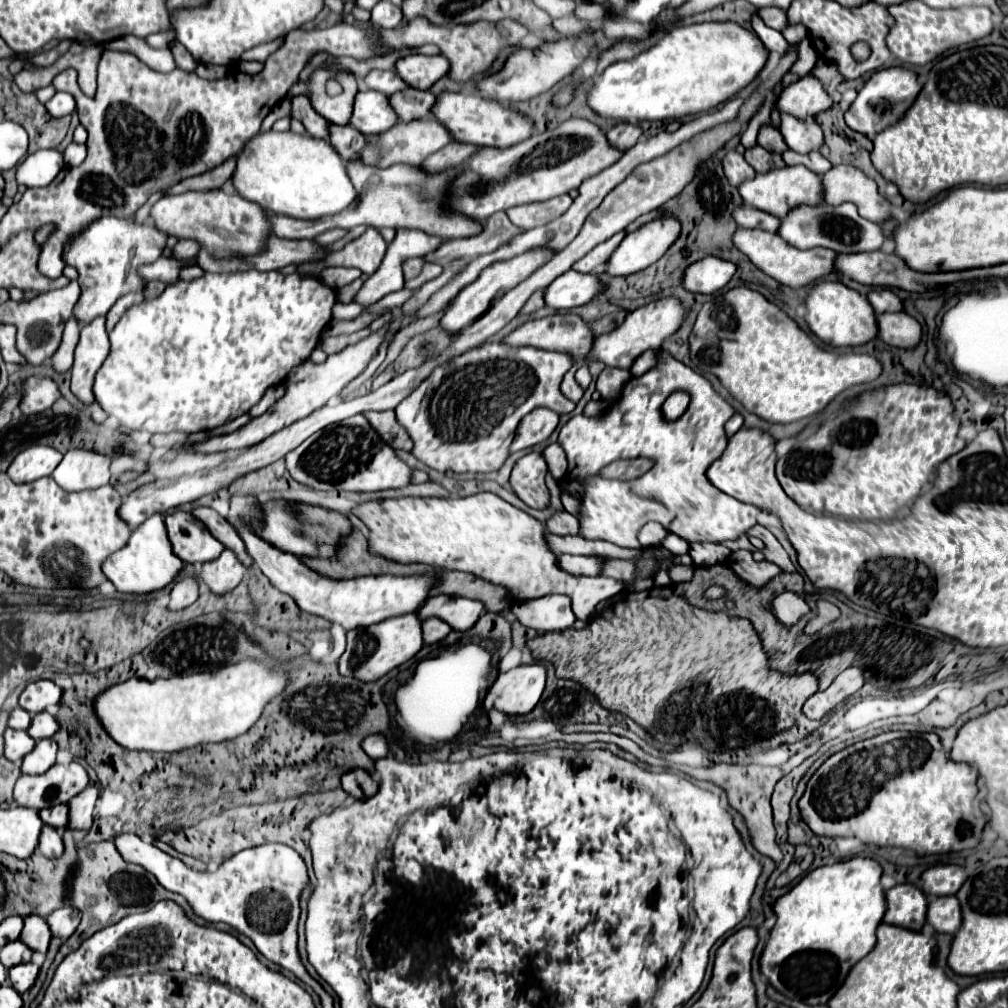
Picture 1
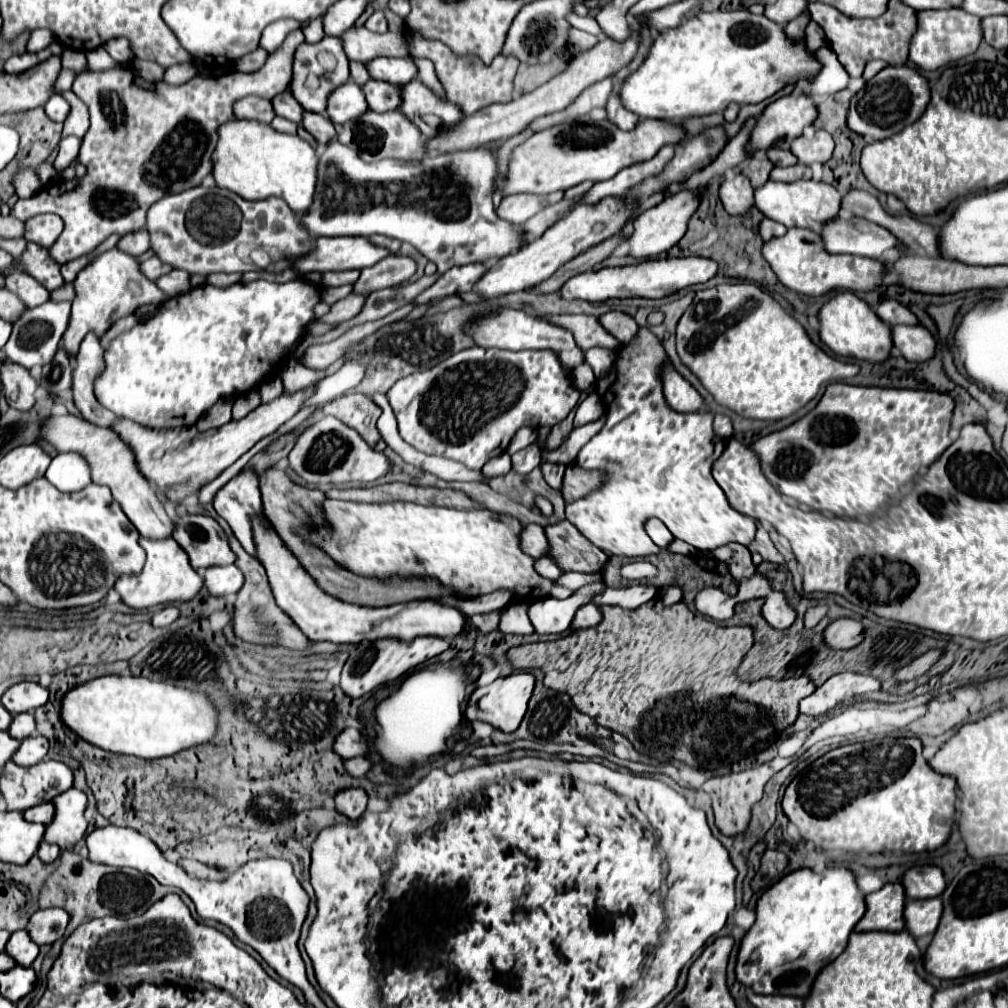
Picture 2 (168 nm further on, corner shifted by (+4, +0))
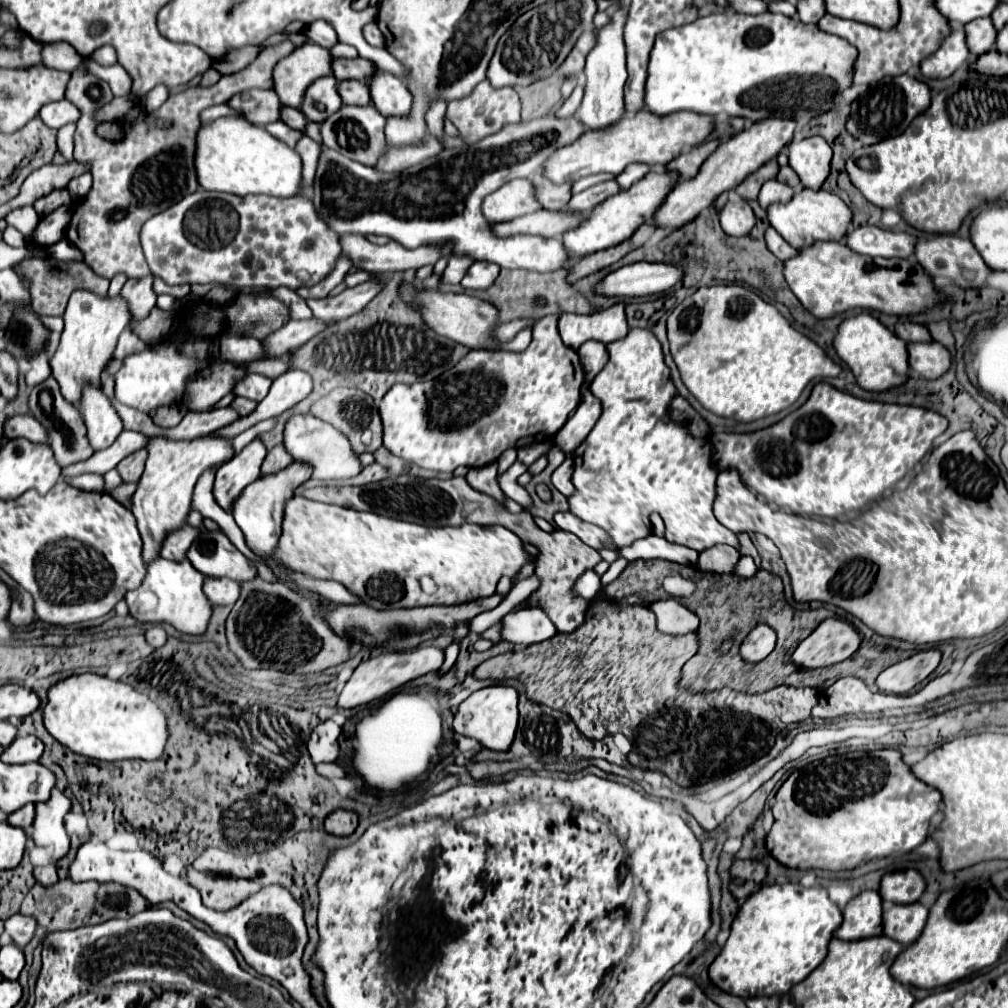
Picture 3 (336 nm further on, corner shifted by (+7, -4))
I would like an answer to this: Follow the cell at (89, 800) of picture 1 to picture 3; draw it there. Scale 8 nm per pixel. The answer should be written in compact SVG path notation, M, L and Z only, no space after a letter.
M59 789L51 791L51 799L45 803L37 803L37 813L33 821L31 839L39 847L47 847L51 851L53 861L59 861L67 855L71 837L65 829L65 815L71 811L71 799L67 799Z

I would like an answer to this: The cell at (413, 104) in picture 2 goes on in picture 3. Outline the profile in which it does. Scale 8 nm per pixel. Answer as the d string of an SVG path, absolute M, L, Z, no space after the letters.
M379 71L369 81L369 91L373 105L383 117L405 117L411 111L413 95L407 85L391 73Z

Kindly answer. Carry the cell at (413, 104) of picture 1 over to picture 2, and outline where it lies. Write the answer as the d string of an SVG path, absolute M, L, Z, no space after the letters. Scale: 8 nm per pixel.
M366 81L362 85L368 109L376 111L376 113L384 113L384 111L394 111L400 107L400 91L398 87L392 87L390 83L384 81Z

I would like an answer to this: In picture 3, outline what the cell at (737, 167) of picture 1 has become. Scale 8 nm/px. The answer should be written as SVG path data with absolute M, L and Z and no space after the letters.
M739 199L737 203L729 201L721 213L719 213L719 219L721 219L721 227L727 235L731 237L743 237L747 235L753 225L755 225L755 215L753 215L753 209L749 207L749 203L745 199Z

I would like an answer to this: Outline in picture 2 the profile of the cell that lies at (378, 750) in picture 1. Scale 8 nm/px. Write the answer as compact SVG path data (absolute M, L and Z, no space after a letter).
M346 727L332 745L334 753L340 755L342 759L350 759L350 757L360 757L366 753L366 741L364 737L358 733L358 729Z

